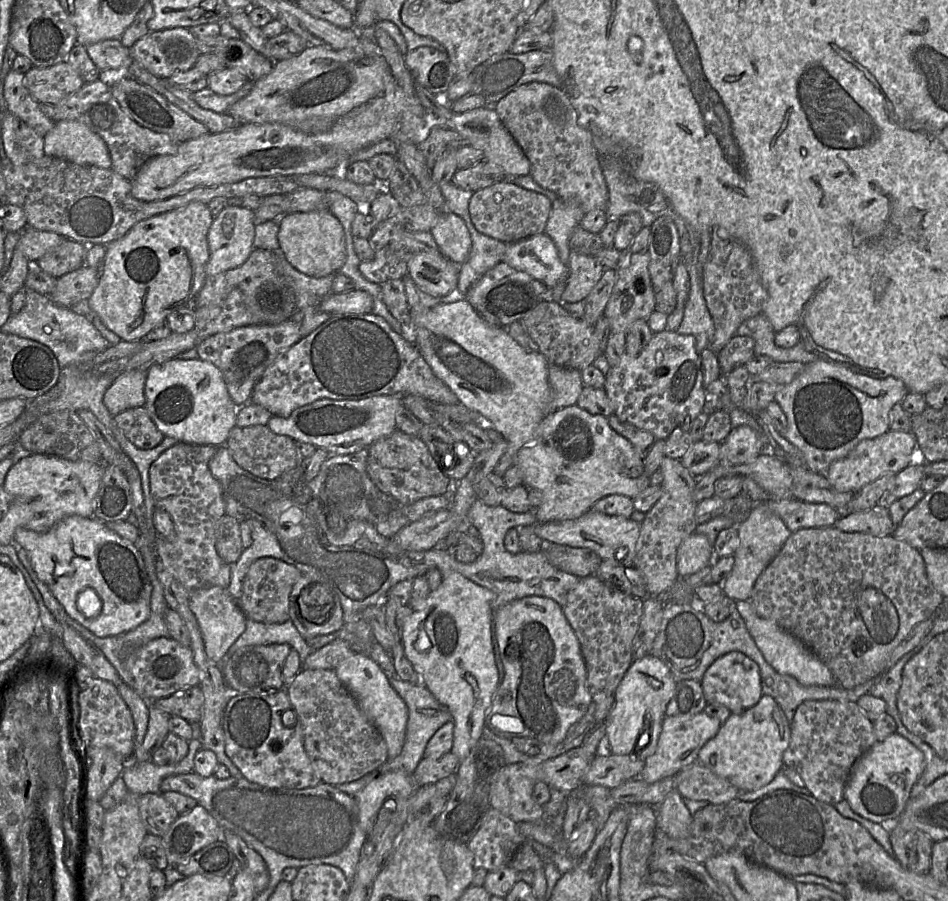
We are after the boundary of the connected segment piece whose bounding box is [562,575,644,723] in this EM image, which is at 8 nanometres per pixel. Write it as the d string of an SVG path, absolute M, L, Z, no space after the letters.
M594 575L580 578L567 594L567 603L562 610L580 643L587 671L587 686L595 706L596 723L605 722L614 705L616 689L633 663L632 645L643 613L643 601L607 585Z

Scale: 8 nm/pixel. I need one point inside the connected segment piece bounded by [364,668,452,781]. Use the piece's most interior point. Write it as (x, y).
(426, 715)

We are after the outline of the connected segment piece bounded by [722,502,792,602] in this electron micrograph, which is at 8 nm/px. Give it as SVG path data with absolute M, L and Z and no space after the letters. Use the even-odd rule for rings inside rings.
M757 502L748 518L736 527L740 544L733 554L733 568L722 584L724 594L735 602L749 600L757 578L792 534L783 520L769 508L768 502Z

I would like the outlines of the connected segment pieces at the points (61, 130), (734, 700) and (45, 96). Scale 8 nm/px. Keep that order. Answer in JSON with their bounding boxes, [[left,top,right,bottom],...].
[[44,120,111,169],[701,651,763,714],[25,61,84,106]]

